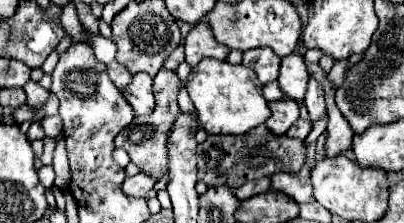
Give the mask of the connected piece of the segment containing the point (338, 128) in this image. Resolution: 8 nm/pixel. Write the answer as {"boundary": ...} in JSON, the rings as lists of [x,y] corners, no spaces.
{"boundary":[[[306,64],[308,72],[312,72],[312,76],[324,86],[326,90],[326,110],[328,110],[328,128],[326,128],[326,144],[324,144],[324,154],[326,158],[338,156],[344,150],[352,148],[352,128],[346,124],[344,116],[340,114],[340,110],[336,108],[334,102],[334,88],[332,84],[326,80],[326,72],[318,66],[318,64]]]}

